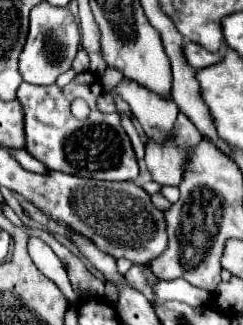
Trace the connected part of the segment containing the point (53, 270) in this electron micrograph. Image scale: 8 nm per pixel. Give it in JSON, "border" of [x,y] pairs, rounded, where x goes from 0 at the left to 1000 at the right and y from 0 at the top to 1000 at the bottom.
{"border":[[[119,729],[119,785],[128,785],[128,797],[136,797],[136,809],[152,815],[152,828],[185,846],[185,852],[202,852],[251,895],[259,895],[259,908],[276,914],[276,926],[284,926],[284,945],[309,945],[309,932],[317,932],[317,902],[300,895],[300,883],[292,883],[292,871],[284,871],[284,852],[276,852],[276,834],[259,828],[259,815],[251,815],[251,803],[243,803],[243,791],[210,772],[210,760],[202,754],[185,754],[169,735],[152,735],[152,729]]]}

